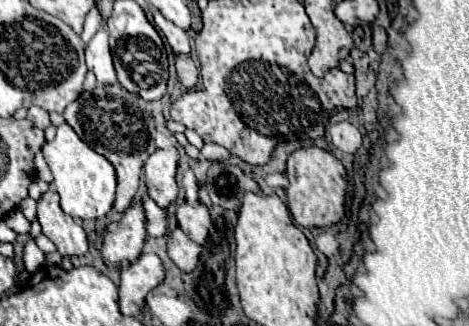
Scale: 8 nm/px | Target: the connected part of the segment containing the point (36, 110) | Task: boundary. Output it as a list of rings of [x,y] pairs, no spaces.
[[[31,105],[29,109],[27,109],[27,119],[35,125],[35,127],[39,127],[39,129],[45,129],[51,121],[49,121],[49,113],[45,111],[45,109],[41,109],[41,107],[35,107],[35,105]]]

